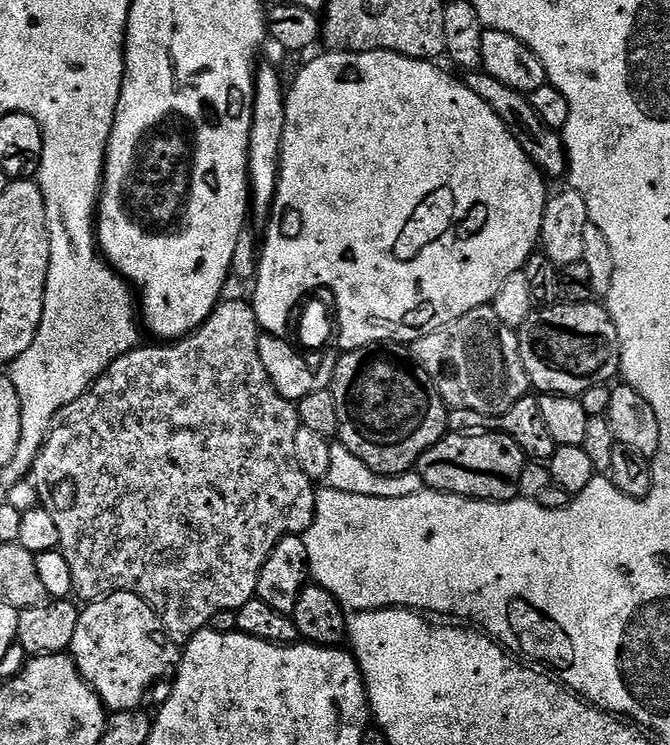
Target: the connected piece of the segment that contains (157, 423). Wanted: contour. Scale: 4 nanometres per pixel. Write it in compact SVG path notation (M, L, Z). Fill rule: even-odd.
M221 299L216 305L216 309L210 314L210 318L195 332L185 336L175 342L157 343L157 348L144 348L145 346L137 346L132 351L122 354L111 366L102 373L100 377L94 381L92 387L84 392L74 402L70 402L70 406L63 408L57 414L52 422L51 431L48 433L47 440L41 446L36 463L32 465L30 476L36 479L36 492L40 495L39 503L50 514L54 514L54 523L58 526L58 536L60 538L59 551L64 552L64 560L68 563L68 572L72 575L72 588L78 595L84 599L84 602L94 600L102 600L105 596L109 596L112 592L129 592L130 594L138 594L145 600L155 612L160 615L160 619L164 621L164 630L172 638L173 644L183 646L209 627L208 624L215 616L220 616L223 612L235 613L240 608L246 606L256 596L256 587L258 586L258 578L262 574L262 566L266 566L266 558L270 558L270 554L274 550L274 546L278 546L278 542L283 536L299 536L308 531L308 527L314 522L316 517L316 494L317 485L308 477L306 470L302 470L300 459L296 453L296 439L302 427L297 405L293 401L286 399L275 386L272 385L272 379L268 377L266 366L260 357L260 341L262 339L262 329L260 323L256 321L256 315L252 309L251 303L247 299L242 300L226 300Z

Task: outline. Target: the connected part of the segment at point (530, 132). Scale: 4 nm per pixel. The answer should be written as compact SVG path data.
M472 70L467 73L466 83L478 98L489 104L498 114L508 129L520 140L521 146L534 163L539 166L545 177L567 177L568 154L564 151L564 138L559 131L552 129L539 117L537 110L532 105L531 99L525 93L515 92L510 86L498 82L498 78L488 75L483 70Z

